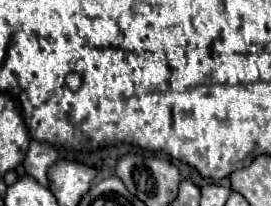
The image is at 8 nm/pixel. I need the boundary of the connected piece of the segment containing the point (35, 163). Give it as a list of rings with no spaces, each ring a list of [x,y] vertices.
[[[31,138],[31,144],[29,144],[29,150],[27,150],[27,156],[23,160],[23,166],[25,166],[25,172],[31,174],[33,178],[37,178],[39,184],[47,186],[47,168],[59,158],[59,152],[47,144],[47,142],[39,142],[39,140],[33,140]]]

